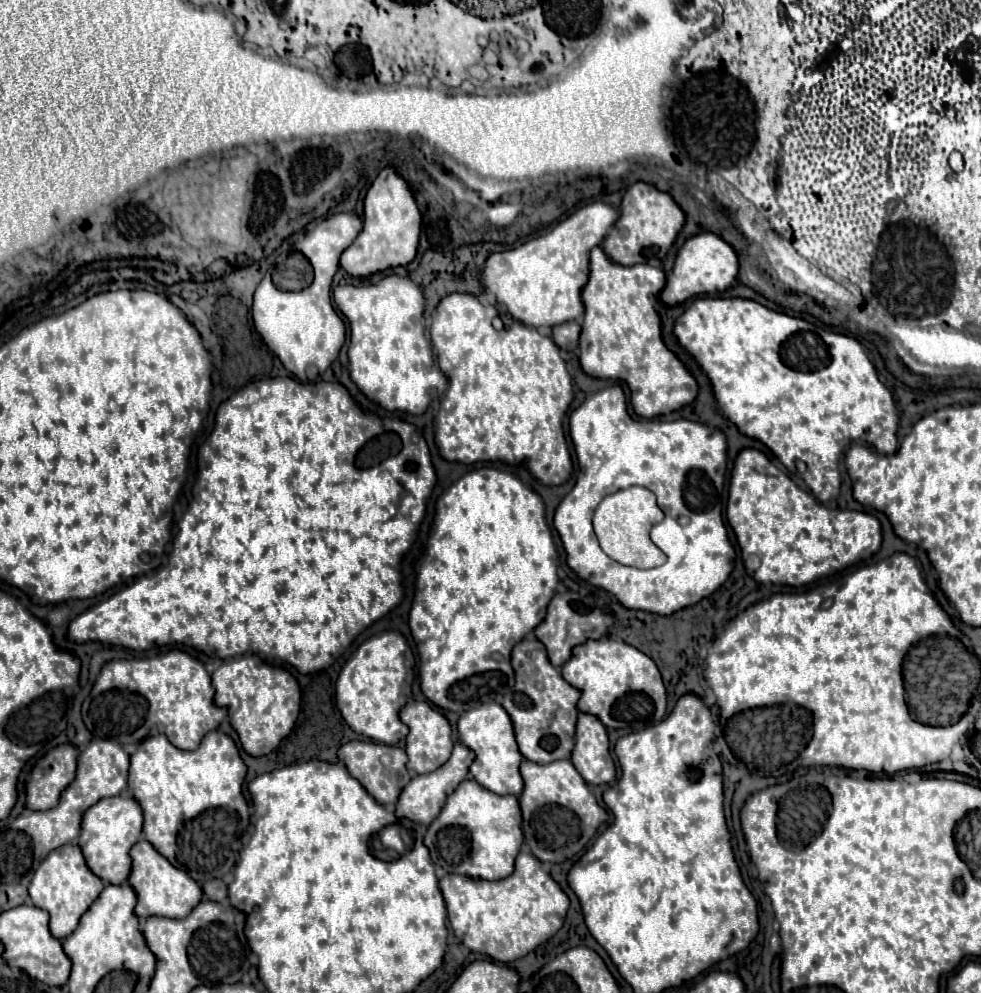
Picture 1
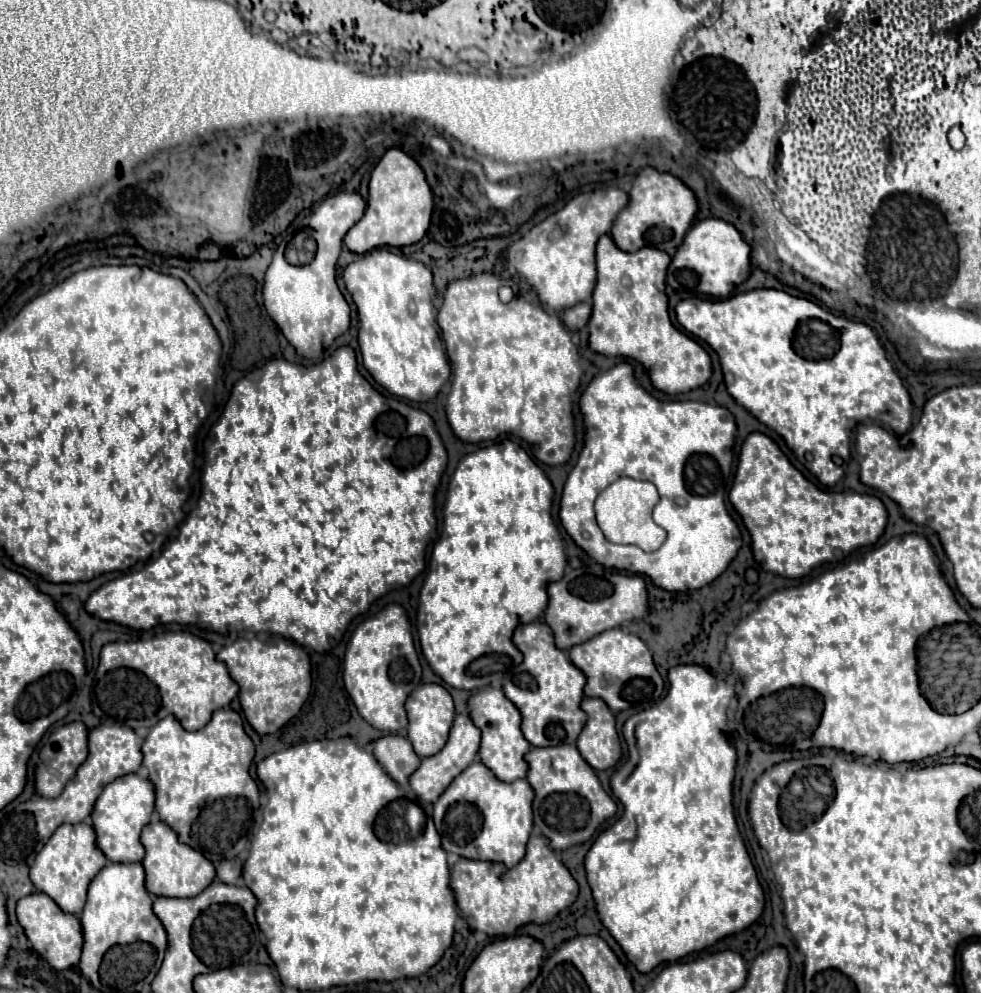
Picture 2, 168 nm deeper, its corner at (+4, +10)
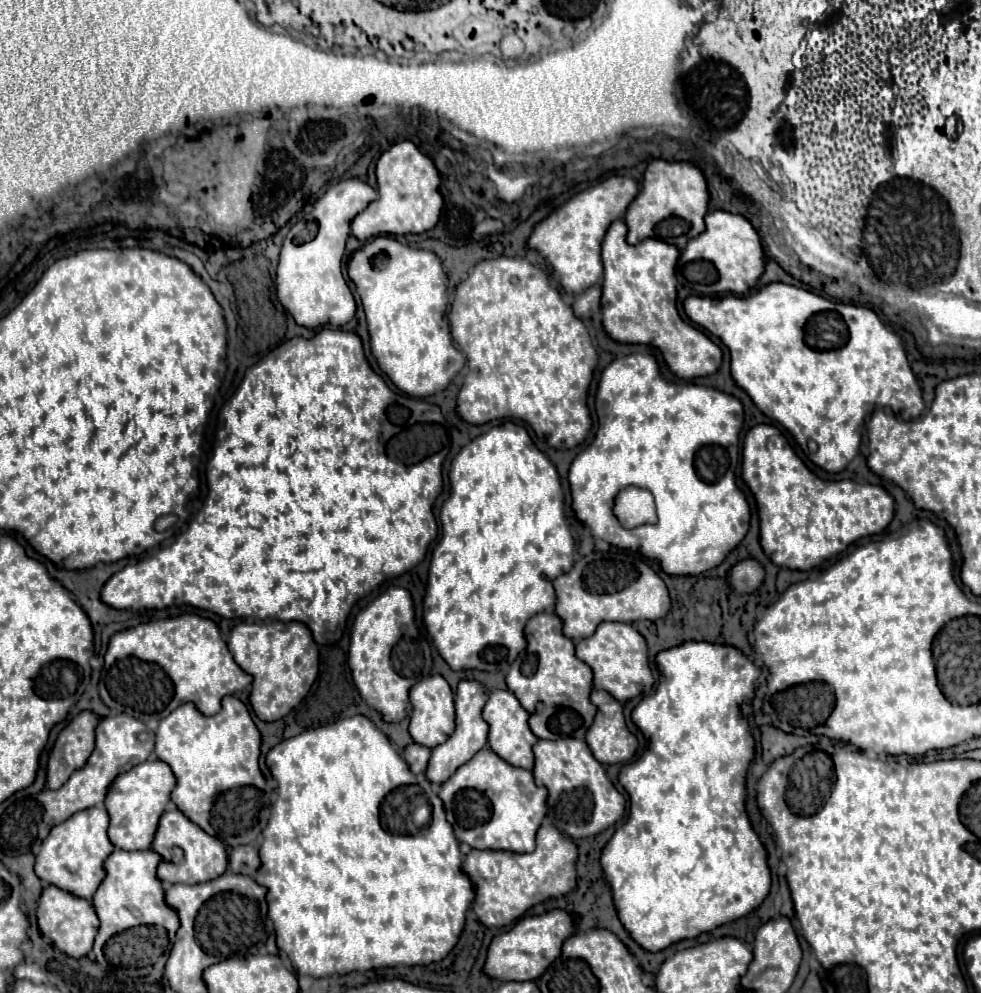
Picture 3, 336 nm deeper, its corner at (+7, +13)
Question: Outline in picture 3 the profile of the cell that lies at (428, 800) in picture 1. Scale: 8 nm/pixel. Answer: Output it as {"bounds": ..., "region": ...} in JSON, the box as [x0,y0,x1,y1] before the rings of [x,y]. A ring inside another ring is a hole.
{"bounds":[426,679,488,783],"region":[[[460,679],[456,695],[454,695],[454,703],[456,703],[456,731],[454,731],[452,737],[448,737],[448,741],[444,741],[436,749],[432,749],[430,765],[428,765],[428,771],[426,771],[426,777],[432,783],[448,781],[448,777],[460,765],[470,761],[474,757],[474,753],[478,753],[488,743],[488,723],[482,719],[482,707],[484,707],[486,699],[488,699],[486,687],[480,681]]]}

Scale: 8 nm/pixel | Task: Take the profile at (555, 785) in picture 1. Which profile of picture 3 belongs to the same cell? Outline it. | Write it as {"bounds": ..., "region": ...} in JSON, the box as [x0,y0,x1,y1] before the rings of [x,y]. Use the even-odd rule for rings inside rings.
{"bounds":[534,739,626,839],"region":[[[560,739],[544,741],[534,745],[534,779],[538,785],[548,789],[548,819],[568,837],[582,839],[592,837],[614,825],[624,817],[626,799],[612,785],[600,761],[594,759],[586,741]]]}

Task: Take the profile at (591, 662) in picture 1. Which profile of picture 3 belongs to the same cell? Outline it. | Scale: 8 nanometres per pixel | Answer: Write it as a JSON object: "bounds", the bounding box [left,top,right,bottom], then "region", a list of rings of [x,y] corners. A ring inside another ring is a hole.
{"bounds":[576,623,654,701],"region":[[[600,623],[596,633],[576,643],[576,657],[588,663],[594,671],[594,687],[608,691],[618,701],[644,695],[652,689],[654,677],[648,663],[646,639],[632,623]]]}

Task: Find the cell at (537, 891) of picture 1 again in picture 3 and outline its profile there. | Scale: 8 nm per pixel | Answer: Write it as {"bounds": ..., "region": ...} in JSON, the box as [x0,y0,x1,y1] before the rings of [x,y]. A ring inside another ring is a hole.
{"bounds":[464,821,578,927],"region":[[[544,821],[542,827],[538,829],[536,849],[532,853],[472,849],[464,859],[464,871],[470,875],[470,879],[476,887],[476,899],[474,899],[474,905],[472,905],[474,913],[488,927],[506,927],[506,925],[514,923],[522,913],[526,913],[536,903],[546,901],[550,897],[566,895],[568,891],[572,891],[576,887],[576,857],[578,857],[576,843],[548,821]]]}

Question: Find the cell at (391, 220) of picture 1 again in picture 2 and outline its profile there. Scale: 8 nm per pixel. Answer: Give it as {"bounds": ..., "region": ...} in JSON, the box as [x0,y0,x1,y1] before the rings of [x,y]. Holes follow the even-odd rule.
{"bounds":[345,148,433,254],"region":[[[391,148],[379,160],[369,180],[369,198],[363,218],[345,234],[345,246],[355,254],[365,254],[383,246],[409,246],[423,238],[433,212],[431,190],[425,182],[421,166],[403,150]]]}

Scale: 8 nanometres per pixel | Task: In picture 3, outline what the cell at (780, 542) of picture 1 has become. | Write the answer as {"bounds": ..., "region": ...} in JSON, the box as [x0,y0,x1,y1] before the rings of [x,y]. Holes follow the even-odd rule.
{"bounds":[742,425,894,571],"region":[[[756,425],[746,433],[742,447],[742,479],[750,487],[758,503],[760,515],[760,543],[764,553],[776,563],[790,569],[808,571],[822,561],[842,553],[860,537],[882,533],[894,517],[894,497],[880,485],[844,481],[824,481],[814,475],[796,455],[784,433],[774,425]]]}

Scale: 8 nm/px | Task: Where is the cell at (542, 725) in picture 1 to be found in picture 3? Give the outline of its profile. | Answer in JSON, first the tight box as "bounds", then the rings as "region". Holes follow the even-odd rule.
{"bounds":[508,613,596,739],"region":[[[556,613],[534,615],[526,629],[526,659],[520,673],[508,673],[508,689],[518,697],[530,715],[530,729],[540,739],[584,739],[596,717],[596,705],[590,701],[592,669],[574,655],[574,643],[562,633],[562,619]]]}

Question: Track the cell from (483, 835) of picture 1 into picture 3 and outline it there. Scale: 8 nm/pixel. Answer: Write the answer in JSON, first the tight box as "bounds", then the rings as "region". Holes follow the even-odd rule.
{"bounds":[440,747,548,853],"region":[[[490,747],[480,749],[468,763],[464,763],[444,785],[440,797],[446,807],[448,821],[460,843],[468,843],[474,849],[502,849],[512,853],[530,853],[536,849],[536,831],[548,813],[548,789],[534,783],[534,775],[528,769],[514,767],[498,757]]]}

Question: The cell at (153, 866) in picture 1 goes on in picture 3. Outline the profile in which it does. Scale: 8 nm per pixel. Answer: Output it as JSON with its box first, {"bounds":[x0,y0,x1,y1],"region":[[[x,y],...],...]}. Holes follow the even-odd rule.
{"bounds":[152,805,228,883],"region":[[[170,805],[168,811],[160,817],[160,825],[152,843],[152,849],[164,857],[158,865],[158,877],[168,883],[202,883],[220,877],[228,869],[228,851],[224,841],[204,833],[196,823],[188,821],[178,807]]]}

